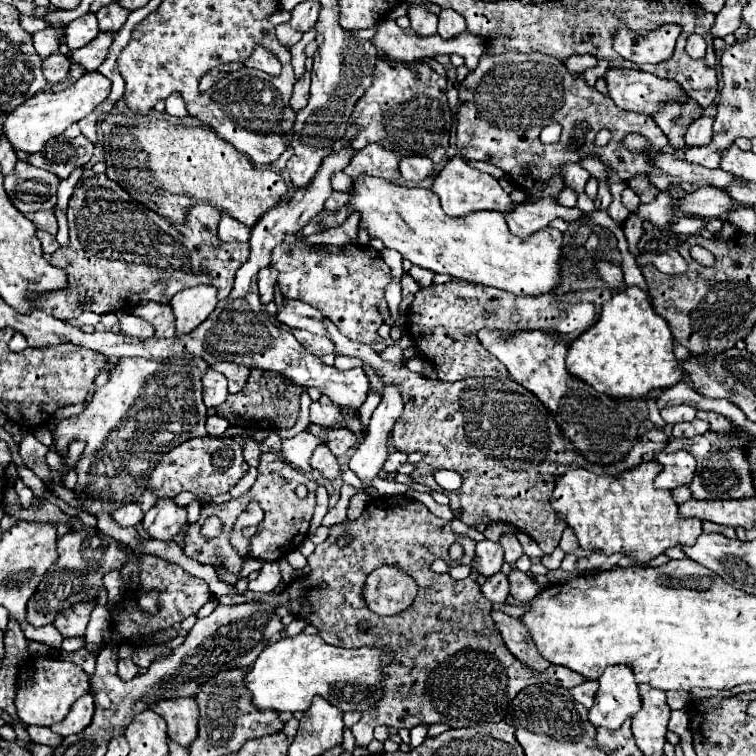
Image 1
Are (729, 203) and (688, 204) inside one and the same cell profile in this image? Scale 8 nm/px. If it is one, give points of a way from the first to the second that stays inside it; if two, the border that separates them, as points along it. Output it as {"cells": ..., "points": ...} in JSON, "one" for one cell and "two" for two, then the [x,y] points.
{"cells":"one","points":[[709,205]]}

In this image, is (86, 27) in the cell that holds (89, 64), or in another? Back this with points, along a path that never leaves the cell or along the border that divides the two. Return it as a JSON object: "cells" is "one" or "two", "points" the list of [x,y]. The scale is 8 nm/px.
{"cells":"two","points":[[71,51],[78,50],[79,48],[83,48],[83,46],[89,44],[91,40],[94,40],[99,35],[100,31]]}

